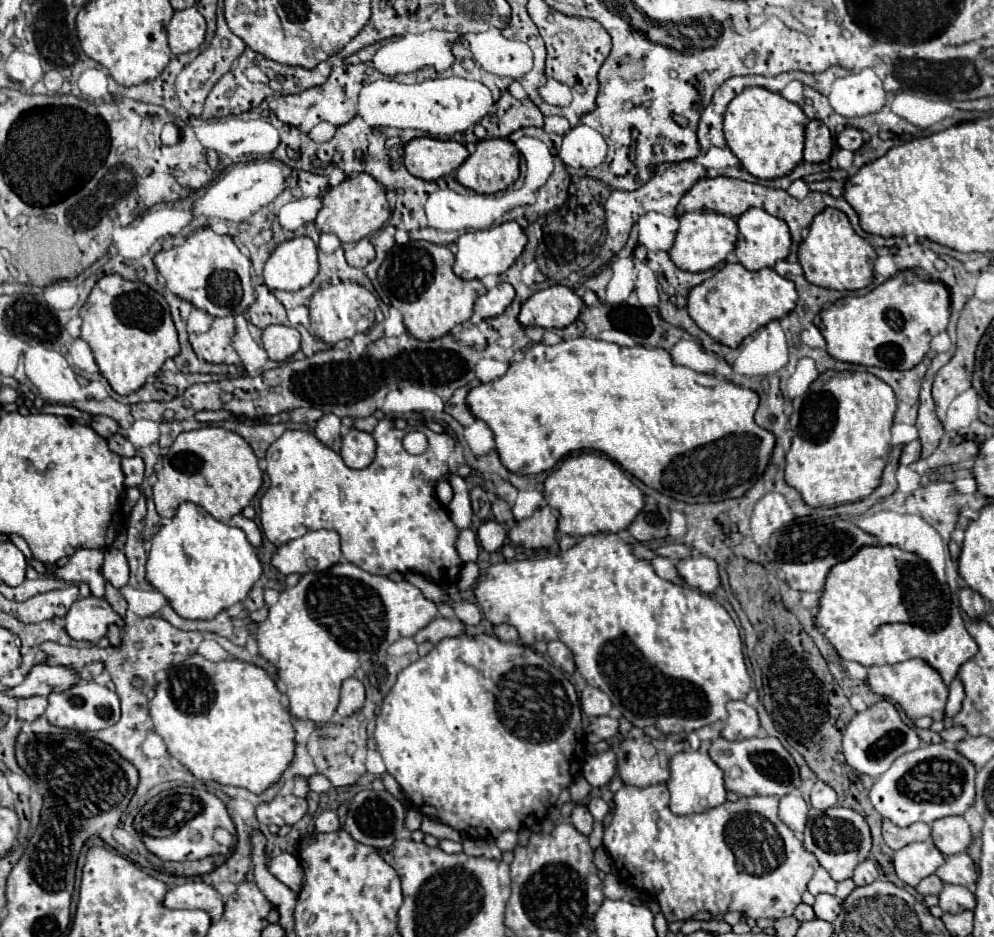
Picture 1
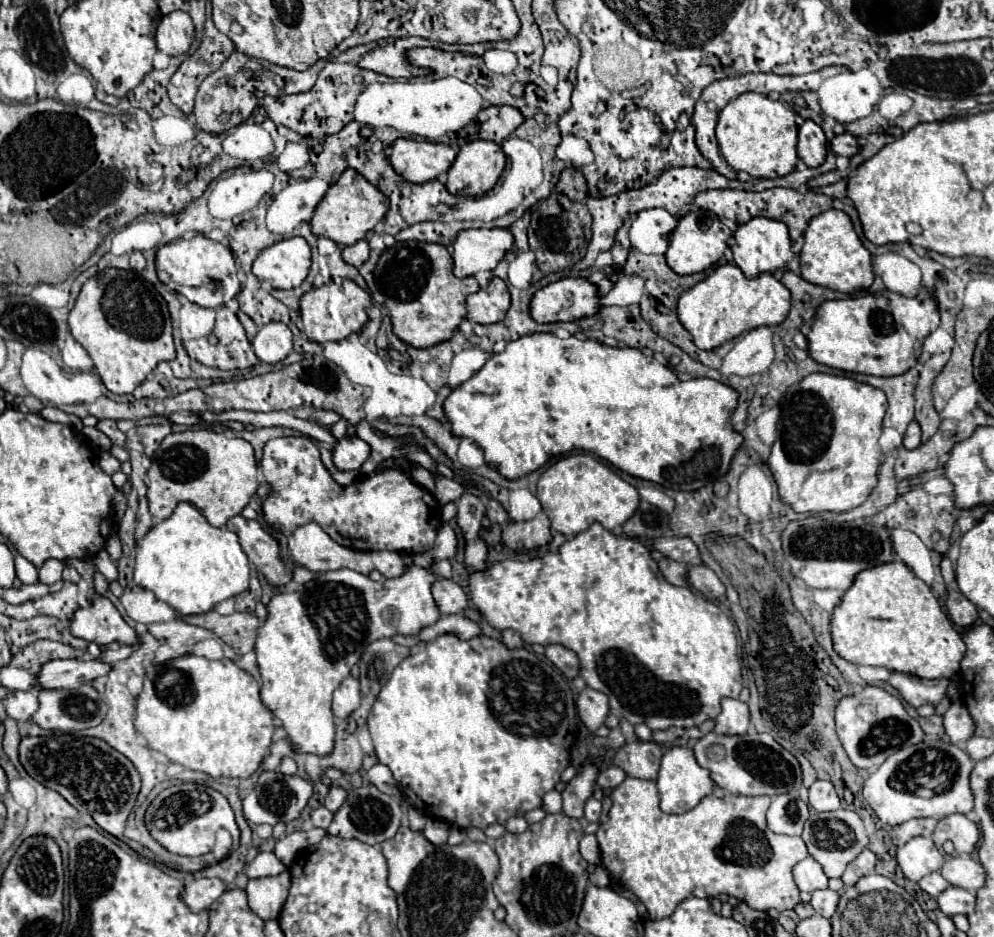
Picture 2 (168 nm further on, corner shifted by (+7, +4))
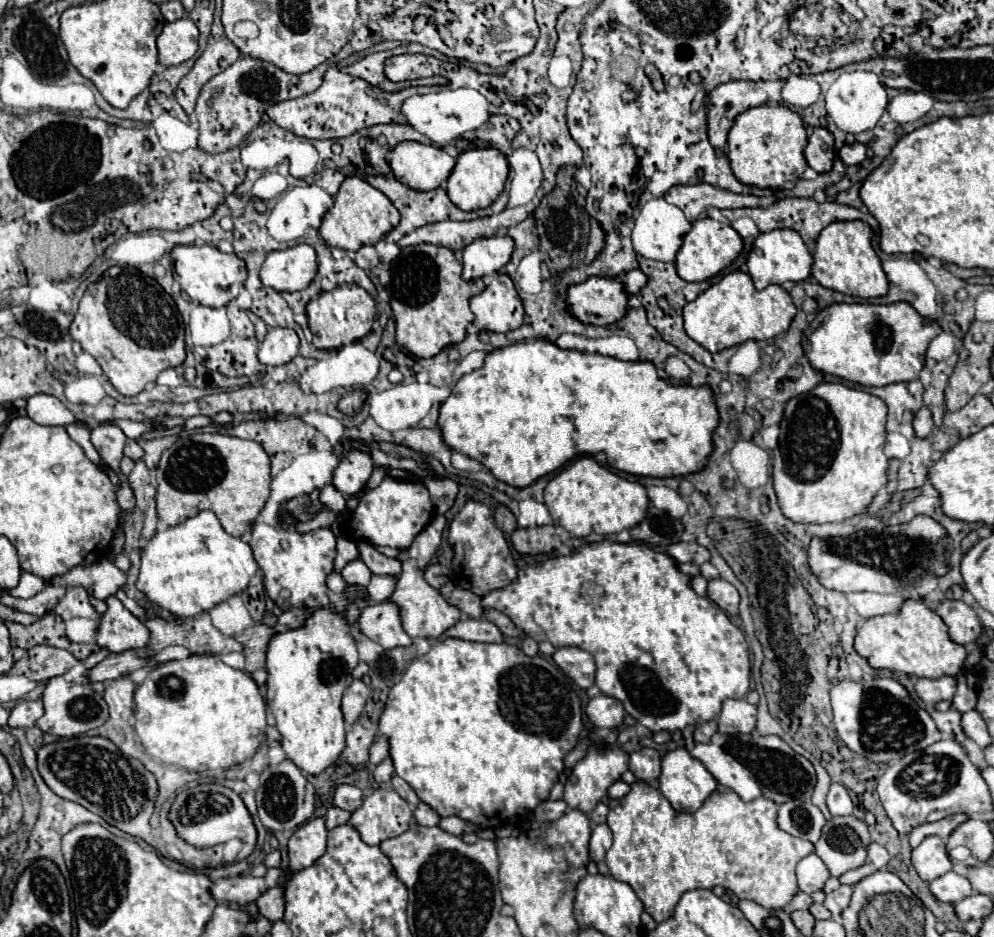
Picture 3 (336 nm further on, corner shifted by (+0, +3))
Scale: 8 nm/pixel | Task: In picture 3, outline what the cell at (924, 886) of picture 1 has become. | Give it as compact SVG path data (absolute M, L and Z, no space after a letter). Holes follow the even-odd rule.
M947 872L939 878L935 878L933 882L929 882L929 890L935 894L935 898L939 902L951 902L951 904L963 900L965 896L969 896L973 892L969 880L955 872Z

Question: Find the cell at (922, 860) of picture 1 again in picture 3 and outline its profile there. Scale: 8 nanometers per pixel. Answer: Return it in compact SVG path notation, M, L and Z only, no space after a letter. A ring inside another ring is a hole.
M927 836L915 850L913 850L913 868L921 880L931 882L937 876L951 870L951 860L945 850L945 842L939 836Z

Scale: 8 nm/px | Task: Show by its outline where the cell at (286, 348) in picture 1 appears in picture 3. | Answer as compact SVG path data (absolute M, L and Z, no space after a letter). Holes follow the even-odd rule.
M271 328L259 346L259 360L267 366L283 366L299 354L299 336L291 328Z

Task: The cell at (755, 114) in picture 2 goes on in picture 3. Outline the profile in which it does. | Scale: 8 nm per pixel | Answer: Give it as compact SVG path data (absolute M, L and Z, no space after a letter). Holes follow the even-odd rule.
M765 104L747 108L741 112L727 138L729 160L733 174L739 182L759 188L779 188L785 182L795 182L807 168L804 149L807 144L807 130L797 112L783 104Z

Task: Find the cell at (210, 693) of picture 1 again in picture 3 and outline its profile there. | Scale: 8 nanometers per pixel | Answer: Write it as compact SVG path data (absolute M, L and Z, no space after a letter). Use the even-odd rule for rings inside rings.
M193 654L185 660L173 660L149 672L143 684L135 690L135 732L143 748L157 760L179 768L203 772L231 768L253 758L267 734L267 706L255 680L243 672L227 666L211 654Z

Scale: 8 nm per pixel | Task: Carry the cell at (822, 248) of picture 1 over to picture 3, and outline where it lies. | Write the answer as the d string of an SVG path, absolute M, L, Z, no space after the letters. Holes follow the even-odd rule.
M843 220L843 222L835 222L823 228L823 232L817 238L817 246L813 254L815 258L811 266L813 278L823 288L831 288L831 290L865 298L865 300L887 294L889 280L881 268L879 256L871 248L871 234L873 234L871 226L861 220L851 220L851 222Z

